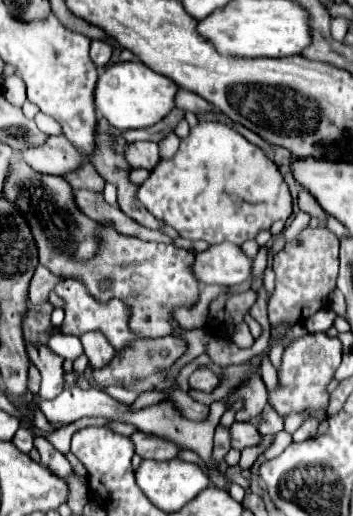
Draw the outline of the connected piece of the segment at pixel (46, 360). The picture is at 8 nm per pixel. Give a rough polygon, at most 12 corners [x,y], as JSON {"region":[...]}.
{"region":[[26,346],[42,374],[40,396],[64,390],[62,358],[46,346]]}

